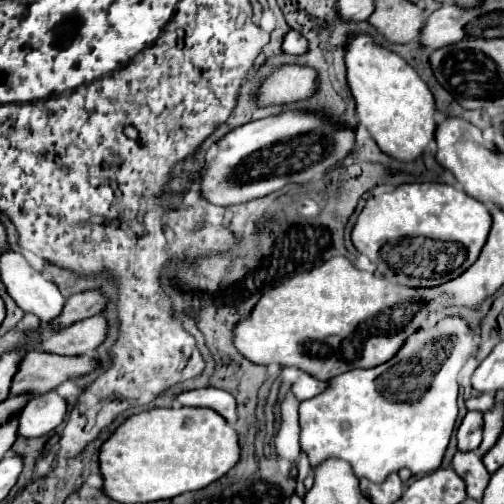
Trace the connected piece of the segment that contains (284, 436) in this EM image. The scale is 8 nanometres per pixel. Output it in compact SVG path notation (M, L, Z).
M288 395L282 403L282 425L276 435L276 453L290 461L290 473L296 475L296 459L300 453L300 445L298 445L298 403L294 395Z

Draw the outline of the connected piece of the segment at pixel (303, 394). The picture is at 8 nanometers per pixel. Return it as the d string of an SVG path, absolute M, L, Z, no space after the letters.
M302 375L294 385L292 385L292 393L302 401L302 399L310 399L318 393L322 393L322 389L326 389L326 383L324 381L318 381L310 375Z

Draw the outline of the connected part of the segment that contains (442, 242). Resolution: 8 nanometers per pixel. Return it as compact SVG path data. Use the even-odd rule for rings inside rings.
M406 183L392 193L382 193L366 201L354 229L352 241L374 265L376 273L406 287L434 287L458 277L480 255L492 227L492 215L486 205L474 201L464 191L442 183ZM388 225L392 225L392 243L388 241Z

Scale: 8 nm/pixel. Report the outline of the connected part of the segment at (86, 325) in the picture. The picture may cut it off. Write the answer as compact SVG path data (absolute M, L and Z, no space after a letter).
M94 315L72 323L50 341L44 341L44 349L58 355L84 355L96 351L104 343L106 335L108 319L104 315Z

